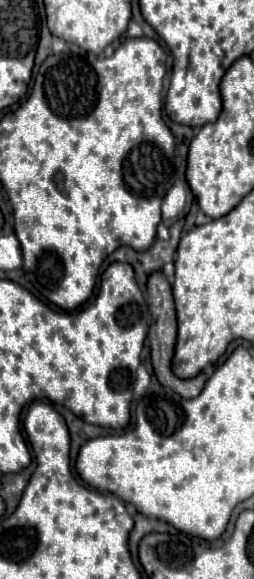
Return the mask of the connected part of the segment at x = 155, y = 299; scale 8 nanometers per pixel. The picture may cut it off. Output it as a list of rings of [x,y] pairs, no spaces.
[[[153,273],[149,277],[147,283],[147,303],[149,303],[149,311],[151,311],[151,327],[149,327],[149,339],[151,339],[151,359],[153,359],[153,369],[155,369],[155,377],[159,379],[159,383],[163,387],[173,389],[175,393],[181,393],[181,397],[197,397],[197,393],[201,393],[201,389],[205,387],[207,375],[201,373],[195,379],[179,379],[173,375],[171,371],[171,359],[175,353],[175,341],[177,341],[177,319],[175,319],[175,305],[173,305],[173,295],[171,295],[171,285],[167,283],[165,275]]]

